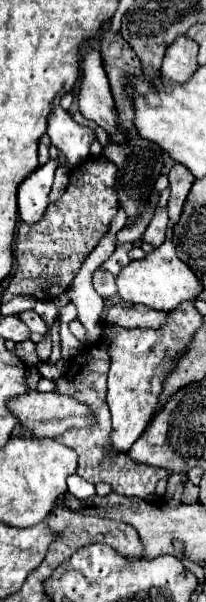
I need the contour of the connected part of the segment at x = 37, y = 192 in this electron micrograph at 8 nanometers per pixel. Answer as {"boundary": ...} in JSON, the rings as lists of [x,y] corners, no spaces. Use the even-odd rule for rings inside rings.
{"boundary":[[[57,159],[38,166],[30,176],[26,176],[18,186],[18,212],[20,218],[28,224],[34,224],[42,218],[48,206],[48,192],[52,188],[54,170],[59,166]]]}

